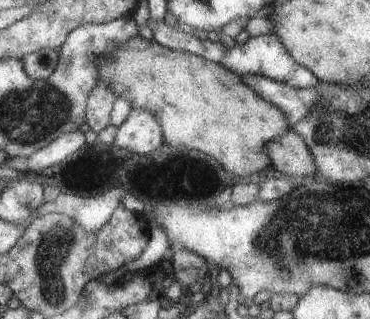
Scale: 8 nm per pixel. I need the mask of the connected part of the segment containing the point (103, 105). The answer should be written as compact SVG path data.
M101 81L93 87L93 91L88 97L88 109L86 110L86 124L94 133L106 128L108 122L108 112L114 102L114 92L110 86L102 84Z

